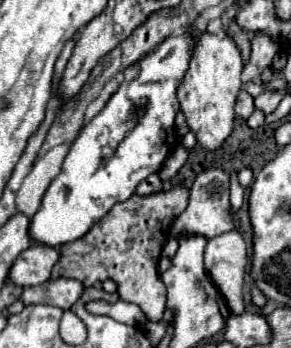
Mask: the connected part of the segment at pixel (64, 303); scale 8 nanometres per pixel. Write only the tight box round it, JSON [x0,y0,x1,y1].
[21,277,83,309]

